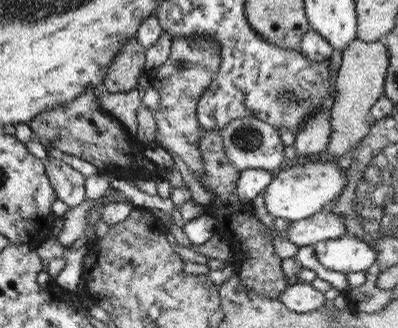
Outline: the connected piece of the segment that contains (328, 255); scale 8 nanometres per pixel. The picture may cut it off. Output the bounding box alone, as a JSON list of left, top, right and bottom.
[314,234,377,272]

